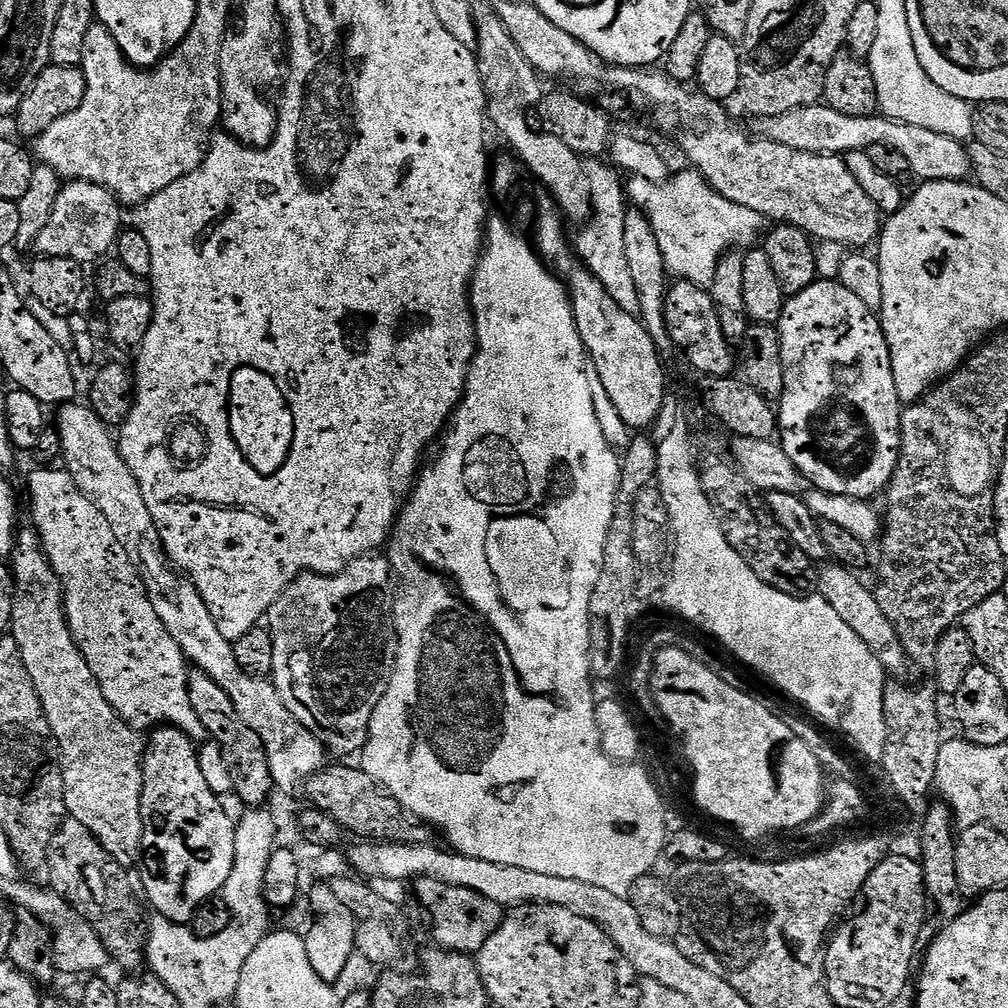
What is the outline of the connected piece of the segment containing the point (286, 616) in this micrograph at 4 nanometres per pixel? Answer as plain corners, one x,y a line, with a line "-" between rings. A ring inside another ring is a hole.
369,554
361,556
359,560
356,560
350,566
346,566
332,576
322,576
318,572
302,573
272,603
272,609
267,614
266,624
270,629
273,640
273,668
270,673
272,683
275,684
282,700
286,702
290,714
294,718
298,718
298,722
315,726
321,733
329,732
334,739
340,740
336,744
336,748
340,752
348,752
352,747
356,747
356,750
363,749
364,741
368,738
370,718
374,714
378,702
382,702
382,694
388,689
390,678
396,669
396,620
392,615
394,614
394,606
396,605
397,591
398,581
396,571
392,568
391,560
384,554

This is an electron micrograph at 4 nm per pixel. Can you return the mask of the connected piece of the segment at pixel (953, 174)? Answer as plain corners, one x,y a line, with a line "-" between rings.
808,102
805,103
802,108
795,108
790,110
786,114
778,114
777,116
766,116
759,121
760,128
758,128
759,135
763,136
766,140
773,140
774,142
782,142
782,146
794,146
794,150
806,150
807,152
813,152
814,154
830,154
835,156
837,154
847,154
849,152
866,152
870,146
890,146
894,150
898,150
898,154
903,154
906,157
908,163
908,171
914,177
917,176
917,181
927,182
930,180
968,180
970,173
973,171
974,165
972,159
968,156
968,149
963,143
954,138
950,138
946,134
934,134
934,130
922,130
922,126
910,126
906,122
898,122
897,120
891,120
886,118
883,114
877,114
875,116
863,116
862,118
850,118
850,114
838,114
838,110
829,108
827,104
823,102

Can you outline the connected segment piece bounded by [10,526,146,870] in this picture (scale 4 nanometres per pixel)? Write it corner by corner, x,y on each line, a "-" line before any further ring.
27,526
15,533
10,553
10,569
15,580
13,594
13,614
10,634
18,642
26,674
38,690
42,710
50,722
50,730
60,743
60,755
64,766
64,807
73,820
82,822
98,838
98,842
126,870
139,865
142,860
142,838
144,837
144,819
142,818
142,786
144,785
145,741
141,733
131,728
116,713
114,706
106,702
98,678
90,670
86,658
80,653
64,609
64,584
58,578
54,566
44,552
40,535
35,527

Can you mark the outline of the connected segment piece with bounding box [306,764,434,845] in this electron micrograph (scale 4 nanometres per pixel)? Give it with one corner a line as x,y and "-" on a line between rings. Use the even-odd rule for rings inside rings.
336,764
333,766
325,766
321,772
316,773
312,777
310,783
307,785
306,792
312,795
311,803
323,810
323,812
330,813
338,821
341,828
347,833
364,834
365,839
368,840
385,840
387,843
410,844
410,845
424,845
433,843
434,828
431,824
419,819
413,812
404,808
394,794
390,793
382,785
370,778
370,774
366,774
363,768
353,766
347,768
344,764

